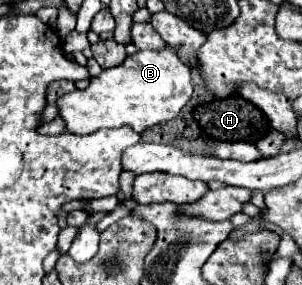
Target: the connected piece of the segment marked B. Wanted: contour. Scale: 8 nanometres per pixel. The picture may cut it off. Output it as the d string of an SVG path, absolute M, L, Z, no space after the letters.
M167 47L163 51L139 51L129 55L121 65L103 69L97 77L91 77L87 89L65 93L55 103L67 133L89 135L97 129L115 129L121 125L129 125L133 131L141 133L147 127L177 117L191 99L191 93L193 83L189 67L177 57L177 49Z

